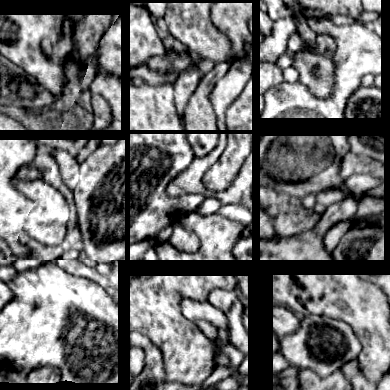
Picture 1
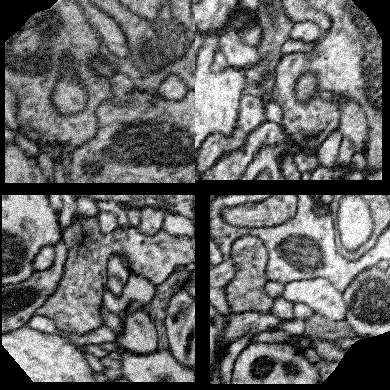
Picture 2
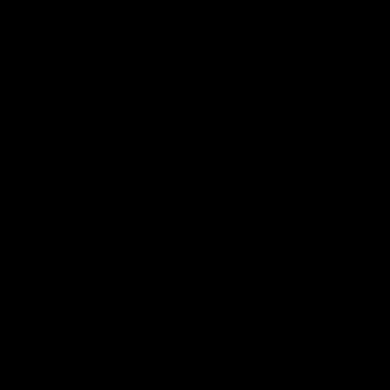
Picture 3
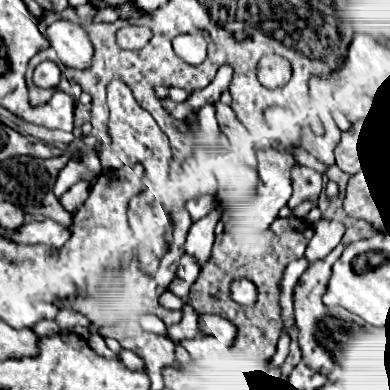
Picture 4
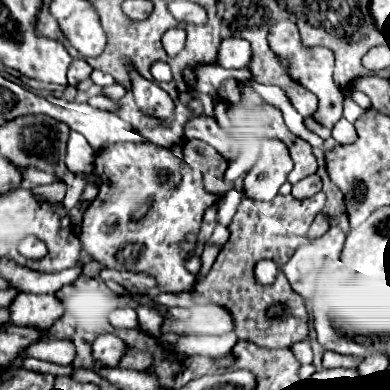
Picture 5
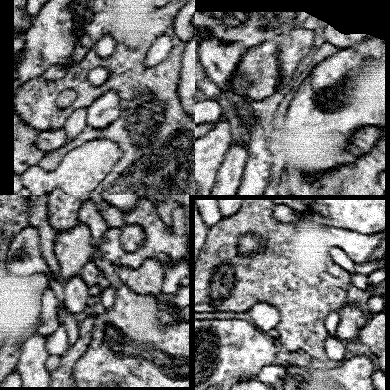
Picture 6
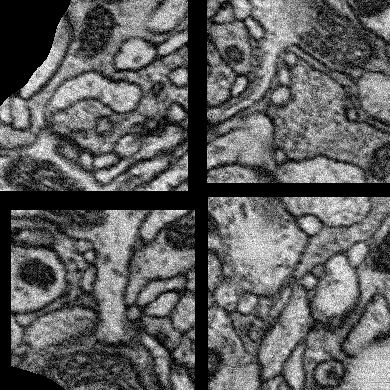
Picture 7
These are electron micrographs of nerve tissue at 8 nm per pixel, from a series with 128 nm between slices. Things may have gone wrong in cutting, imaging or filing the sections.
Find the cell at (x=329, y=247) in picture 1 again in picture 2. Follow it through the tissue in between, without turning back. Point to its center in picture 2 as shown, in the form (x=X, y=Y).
(x=226, y=366)

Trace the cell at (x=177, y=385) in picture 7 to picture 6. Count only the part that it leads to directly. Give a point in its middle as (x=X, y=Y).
(x=122, y=199)

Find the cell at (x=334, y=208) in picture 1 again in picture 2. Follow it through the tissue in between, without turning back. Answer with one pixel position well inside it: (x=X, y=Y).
(x=238, y=327)

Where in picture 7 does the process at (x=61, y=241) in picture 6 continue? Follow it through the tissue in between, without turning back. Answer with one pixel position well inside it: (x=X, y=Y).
(x=279, y=342)

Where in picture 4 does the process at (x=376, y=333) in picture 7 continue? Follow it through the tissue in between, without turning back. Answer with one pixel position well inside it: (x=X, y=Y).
(x=66, y=370)

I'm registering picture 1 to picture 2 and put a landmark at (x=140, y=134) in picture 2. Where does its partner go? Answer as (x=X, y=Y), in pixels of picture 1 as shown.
(x=119, y=191)

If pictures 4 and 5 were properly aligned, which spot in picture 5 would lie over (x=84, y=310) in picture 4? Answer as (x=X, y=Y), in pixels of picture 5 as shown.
(x=94, y=277)

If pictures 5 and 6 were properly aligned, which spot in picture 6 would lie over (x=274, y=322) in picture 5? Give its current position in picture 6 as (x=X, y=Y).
(x=216, y=275)

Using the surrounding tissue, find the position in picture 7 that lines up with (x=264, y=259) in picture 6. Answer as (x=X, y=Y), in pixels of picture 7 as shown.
(x=329, y=172)

